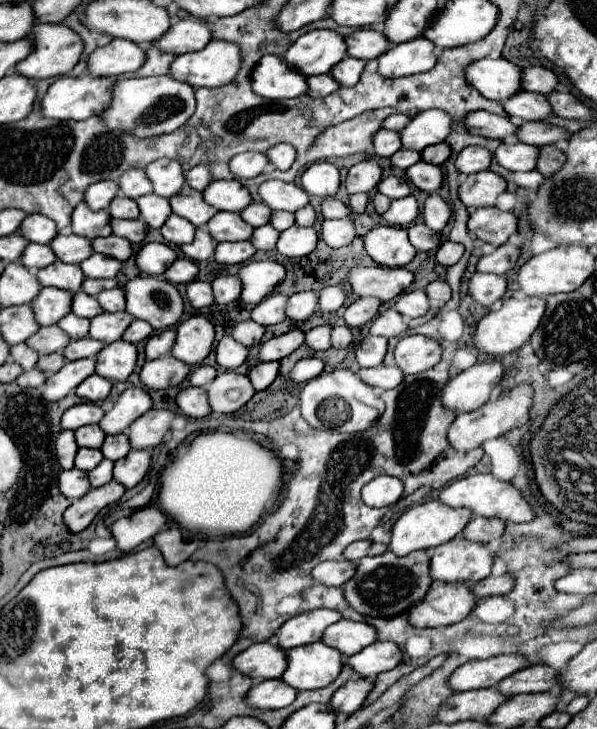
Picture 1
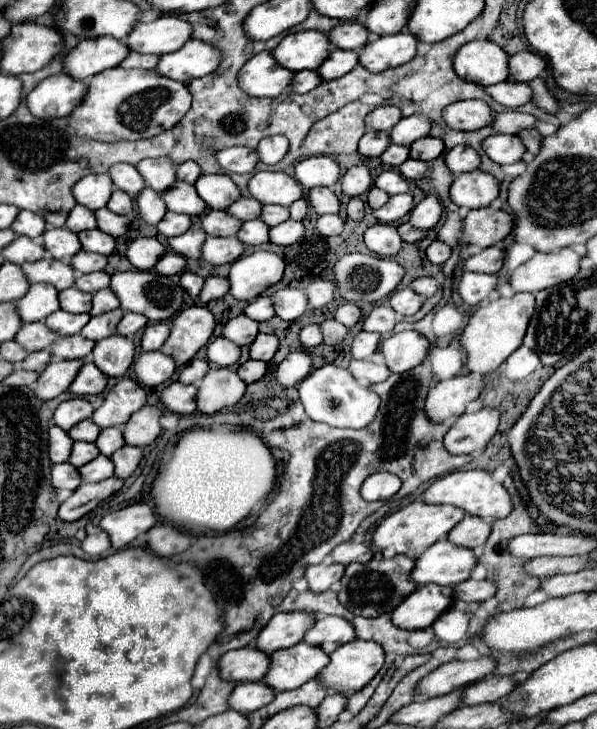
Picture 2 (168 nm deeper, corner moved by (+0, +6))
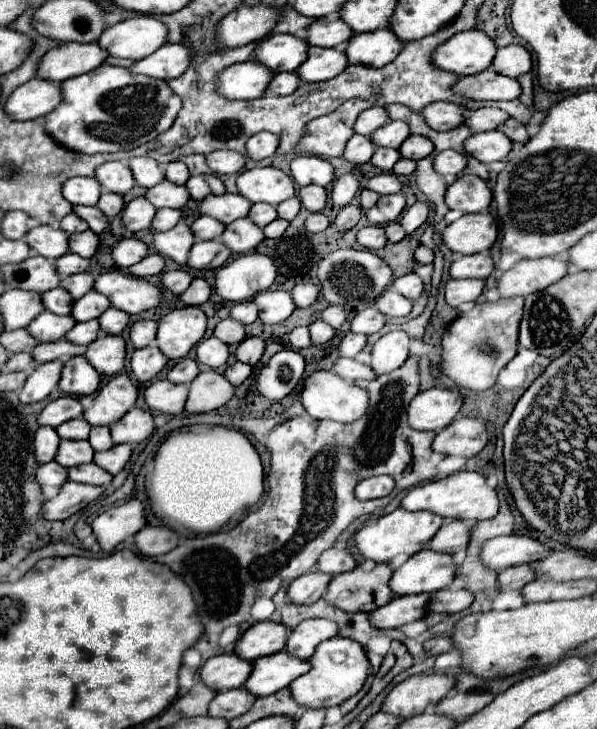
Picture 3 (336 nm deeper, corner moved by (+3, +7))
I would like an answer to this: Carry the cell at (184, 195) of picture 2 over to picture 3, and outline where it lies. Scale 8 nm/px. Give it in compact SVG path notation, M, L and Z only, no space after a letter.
M164 180L162 184L150 188L150 190L146 192L146 198L148 198L156 208L182 208L182 206L188 202L190 194L188 194L188 190L186 190L184 186L176 186L176 184L172 184L172 182Z

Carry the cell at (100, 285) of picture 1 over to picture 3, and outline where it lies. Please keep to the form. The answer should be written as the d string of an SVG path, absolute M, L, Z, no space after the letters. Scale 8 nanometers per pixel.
M82 272L82 274L72 274L72 276L66 276L60 280L60 286L64 290L68 290L68 294L78 300L80 296L84 296L86 292L92 290L92 284L94 284L94 276L90 276L88 272Z

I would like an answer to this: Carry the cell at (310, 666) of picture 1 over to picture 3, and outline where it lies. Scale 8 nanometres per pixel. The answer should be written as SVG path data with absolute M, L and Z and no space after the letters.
M278 652L272 656L264 656L252 664L252 672L244 688L254 696L270 696L286 688L292 680L308 670L310 664L306 660L294 660L292 656Z

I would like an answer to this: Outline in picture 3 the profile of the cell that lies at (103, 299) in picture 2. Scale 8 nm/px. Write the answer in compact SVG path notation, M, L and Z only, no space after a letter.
M90 290L88 294L84 294L80 300L74 302L70 316L76 322L86 322L92 318L100 318L100 314L104 314L104 310L108 308L108 298L100 296L96 290Z

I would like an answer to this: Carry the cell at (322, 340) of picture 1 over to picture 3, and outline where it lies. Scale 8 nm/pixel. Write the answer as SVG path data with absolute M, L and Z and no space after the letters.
M294 328L290 332L290 348L292 350L302 350L302 348L308 348L312 342L310 342L310 332L308 328Z

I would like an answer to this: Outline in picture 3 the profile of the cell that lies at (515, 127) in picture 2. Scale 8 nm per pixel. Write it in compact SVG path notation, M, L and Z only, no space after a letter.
M478 108L466 112L464 126L472 128L472 132L486 132L486 130L496 130L498 124L502 124L506 118L508 114L498 108Z

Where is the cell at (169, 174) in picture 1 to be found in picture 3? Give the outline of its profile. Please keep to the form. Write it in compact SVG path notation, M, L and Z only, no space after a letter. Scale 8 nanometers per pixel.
M142 156L142 158L132 158L128 162L136 182L144 188L152 188L156 184L160 184L164 180L164 172L162 168L158 166L156 160L152 160L150 156Z

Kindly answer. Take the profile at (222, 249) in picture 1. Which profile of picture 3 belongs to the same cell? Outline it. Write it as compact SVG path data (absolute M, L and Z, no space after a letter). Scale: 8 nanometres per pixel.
M206 240L206 242L196 242L190 250L190 256L188 256L188 266L190 268L196 268L196 270L204 270L204 268L220 268L226 260L230 258L230 252L228 248L224 248L224 244L220 244L218 240Z

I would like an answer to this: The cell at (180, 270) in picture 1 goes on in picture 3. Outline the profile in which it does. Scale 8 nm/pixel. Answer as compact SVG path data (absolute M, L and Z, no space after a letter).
M148 254L144 260L140 260L138 264L132 264L128 268L128 274L136 276L136 278L146 278L146 276L156 276L164 270L164 258L160 258L158 254Z

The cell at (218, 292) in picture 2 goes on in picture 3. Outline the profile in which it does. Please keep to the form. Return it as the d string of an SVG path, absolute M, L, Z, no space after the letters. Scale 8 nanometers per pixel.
M194 278L192 284L188 286L188 290L182 292L178 298L186 306L200 306L200 304L204 304L210 298L210 292L212 292L212 288L206 284L206 280Z

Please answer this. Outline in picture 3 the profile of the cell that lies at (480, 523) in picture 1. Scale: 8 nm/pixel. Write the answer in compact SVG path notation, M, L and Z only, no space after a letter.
M448 520L434 534L428 548L434 550L434 552L444 552L444 554L454 554L454 552L466 550L466 546L468 546L468 530L470 528L464 522Z

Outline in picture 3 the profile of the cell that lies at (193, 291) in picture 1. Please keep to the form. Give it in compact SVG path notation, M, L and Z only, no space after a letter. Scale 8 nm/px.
M172 270L172 272L162 272L162 286L164 290L172 294L182 294L192 282L192 276L186 270Z

